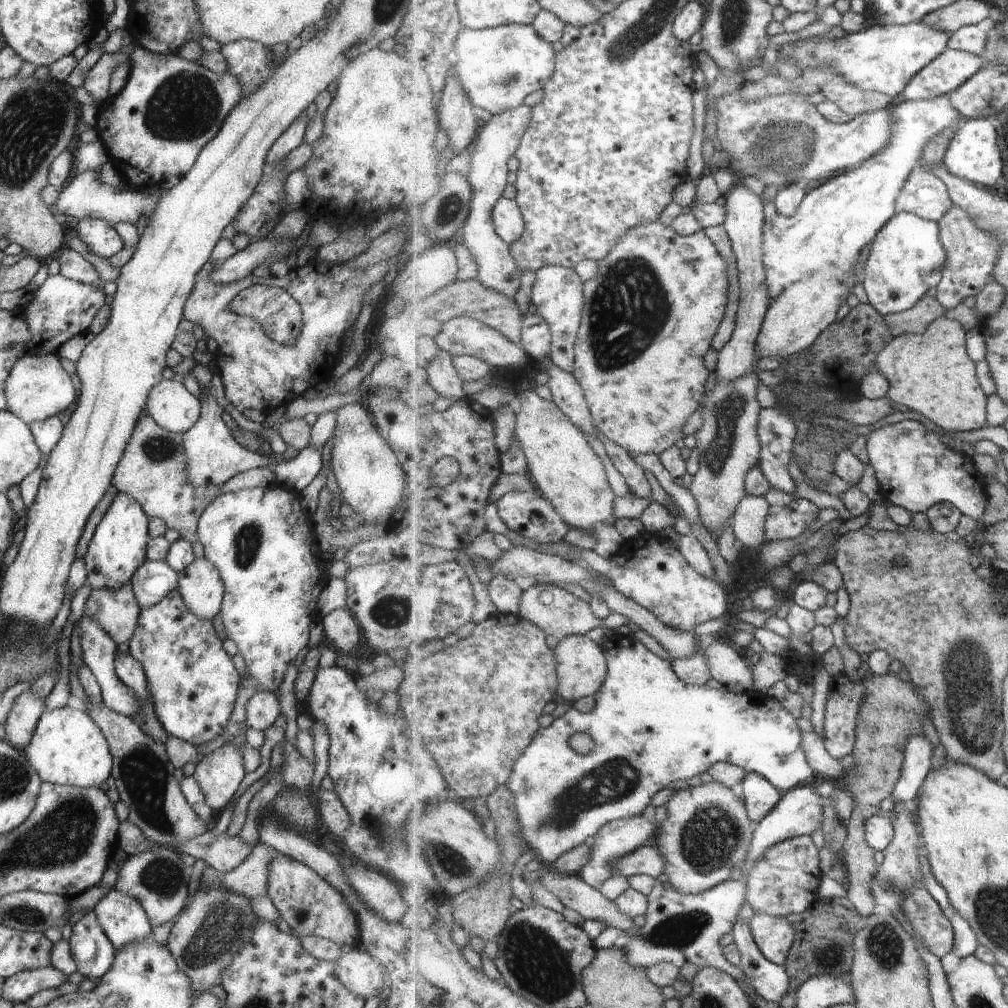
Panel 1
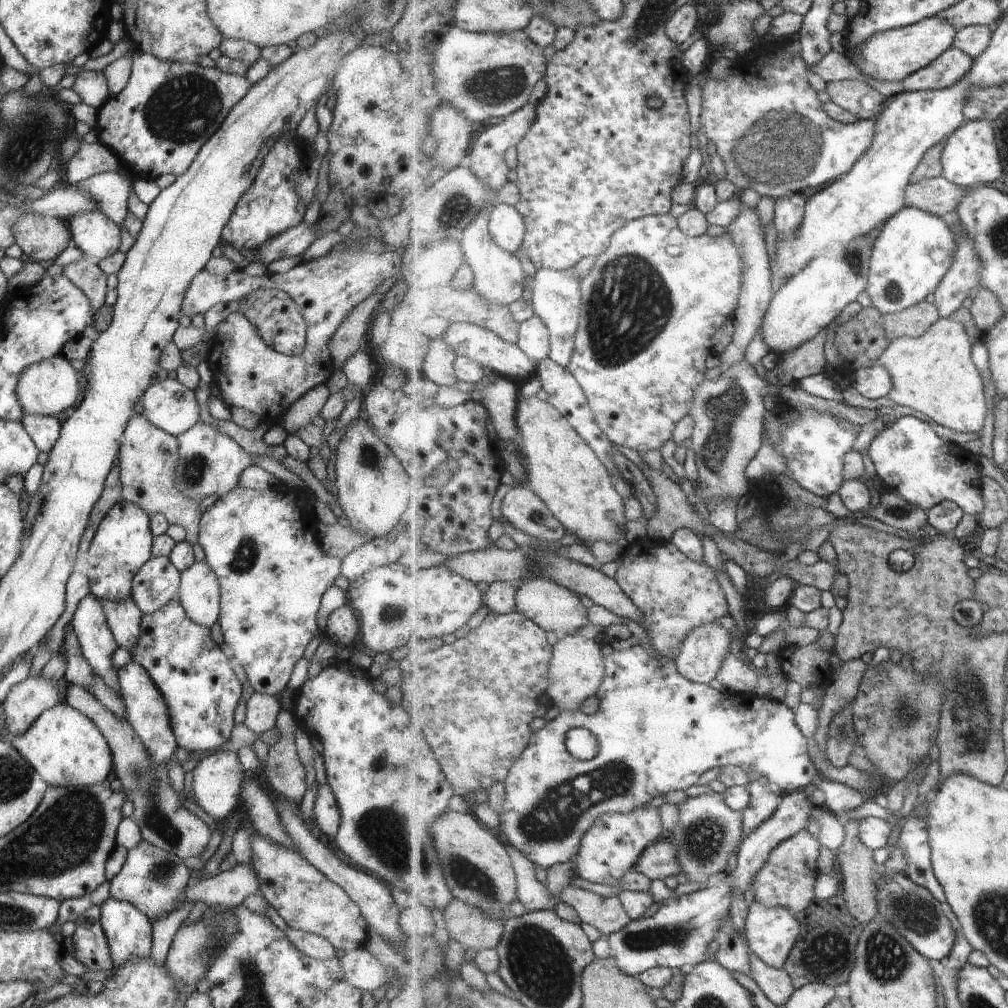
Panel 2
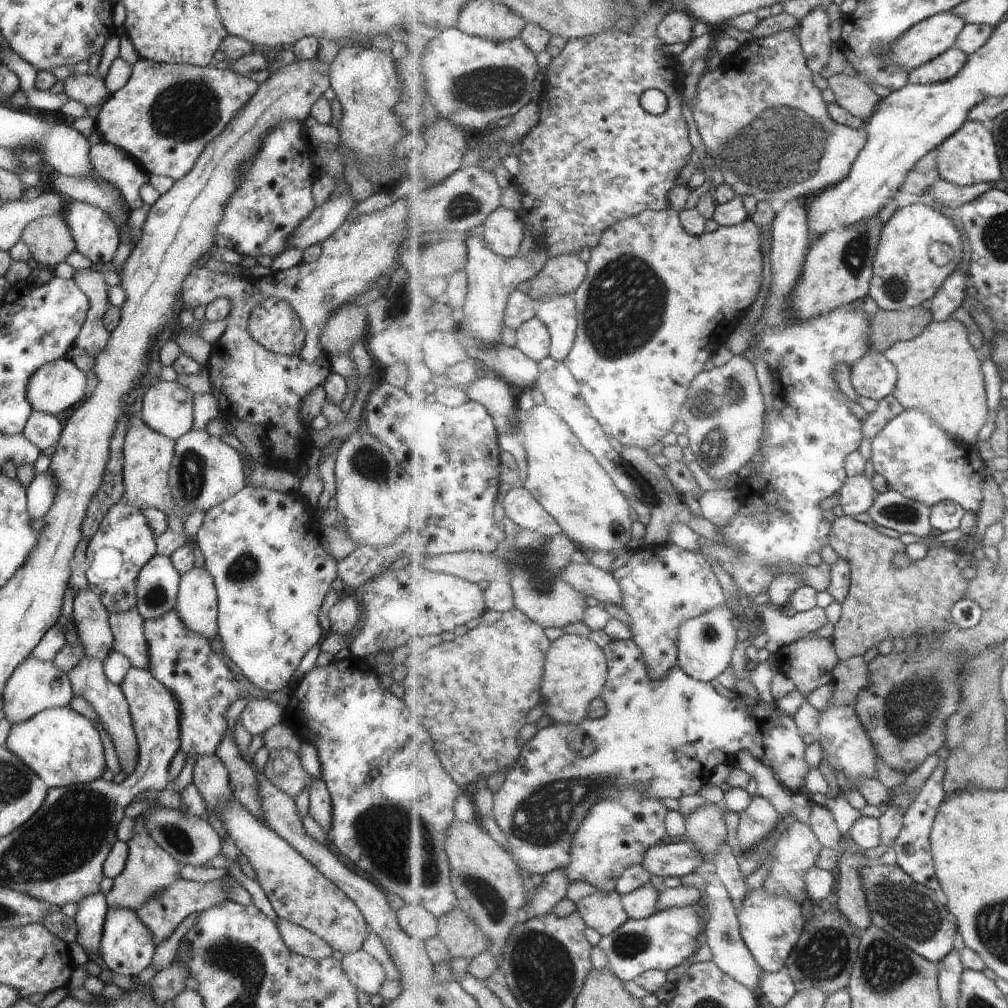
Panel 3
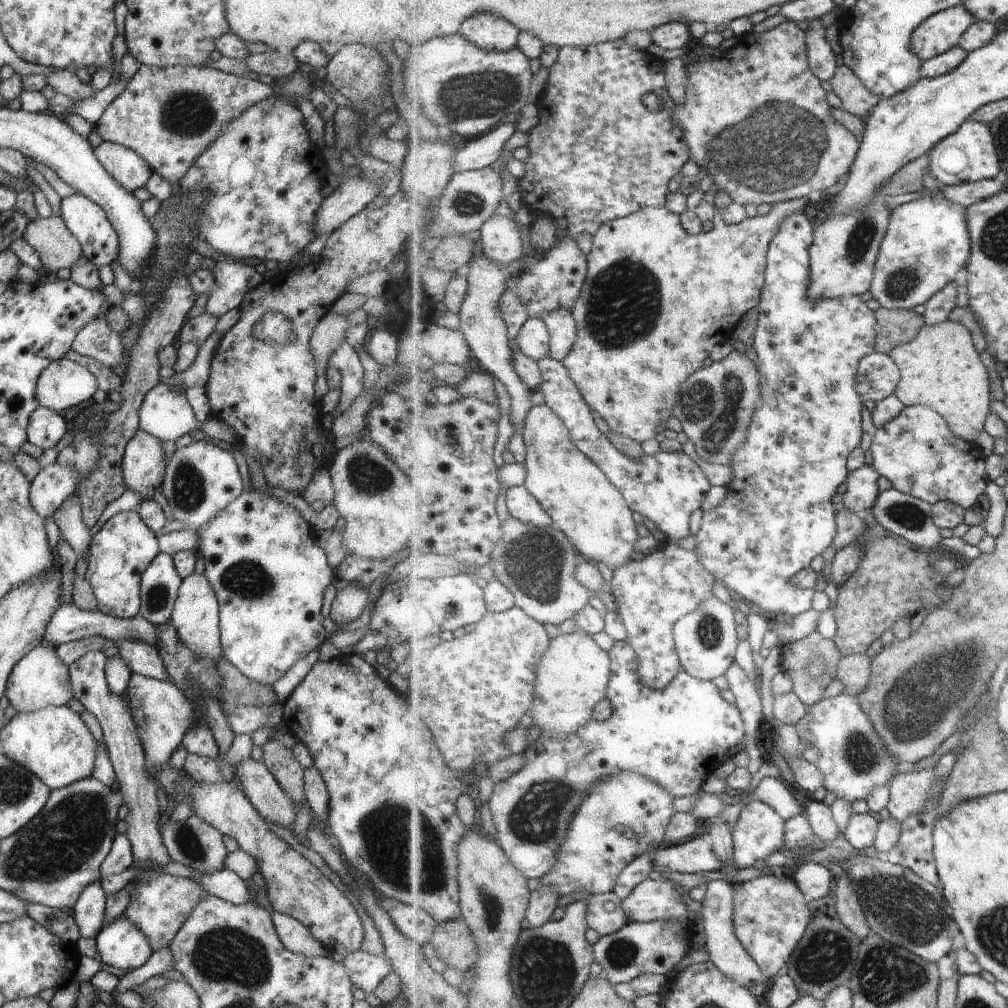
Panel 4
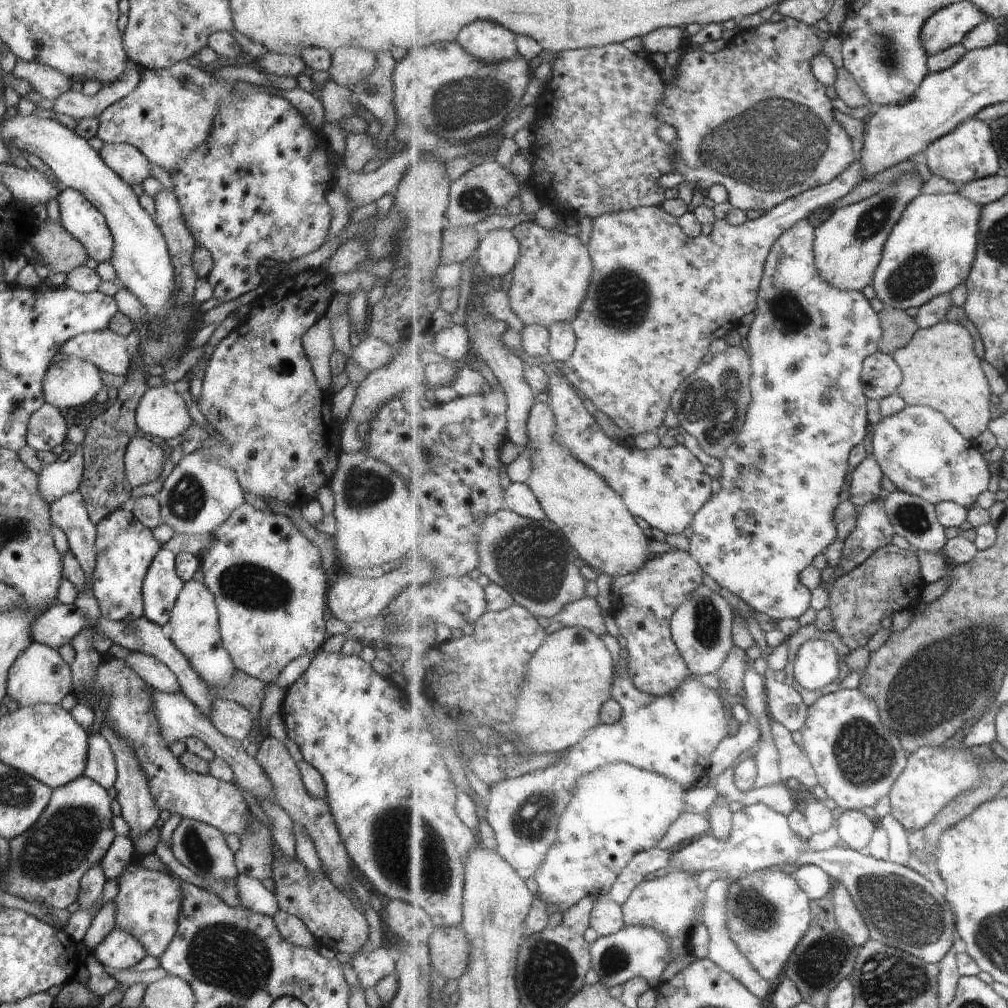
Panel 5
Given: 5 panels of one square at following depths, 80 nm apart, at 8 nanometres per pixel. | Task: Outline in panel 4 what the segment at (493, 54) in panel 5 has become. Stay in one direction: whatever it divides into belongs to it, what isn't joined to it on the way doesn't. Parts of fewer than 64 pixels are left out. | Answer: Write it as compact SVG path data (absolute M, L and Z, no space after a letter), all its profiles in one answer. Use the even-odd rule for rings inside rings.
M481 11L463 21L460 33L484 49L506 51L517 47L520 30L493 11Z

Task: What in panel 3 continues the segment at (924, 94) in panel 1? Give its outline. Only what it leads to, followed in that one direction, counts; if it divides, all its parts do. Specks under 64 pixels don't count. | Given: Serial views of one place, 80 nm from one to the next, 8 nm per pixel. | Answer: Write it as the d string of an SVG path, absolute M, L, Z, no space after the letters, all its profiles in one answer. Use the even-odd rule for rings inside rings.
M956 46L940 57L911 71L909 84L932 85L955 78L967 64L968 54Z

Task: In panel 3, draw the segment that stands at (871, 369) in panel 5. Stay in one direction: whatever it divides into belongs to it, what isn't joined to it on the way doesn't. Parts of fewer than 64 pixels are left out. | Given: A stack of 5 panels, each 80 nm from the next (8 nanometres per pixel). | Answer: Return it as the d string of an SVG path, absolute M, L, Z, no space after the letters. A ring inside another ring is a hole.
M879 351L865 355L850 371L850 382L859 395L877 401L887 398L895 390L898 372L891 361Z

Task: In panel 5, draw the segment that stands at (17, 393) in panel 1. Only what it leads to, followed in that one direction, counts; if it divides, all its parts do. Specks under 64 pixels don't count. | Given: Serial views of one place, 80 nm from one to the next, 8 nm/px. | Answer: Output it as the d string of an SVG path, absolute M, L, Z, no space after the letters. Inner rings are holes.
M68 356L47 367L42 384L44 402L61 410L87 404L101 388L102 378L94 364Z

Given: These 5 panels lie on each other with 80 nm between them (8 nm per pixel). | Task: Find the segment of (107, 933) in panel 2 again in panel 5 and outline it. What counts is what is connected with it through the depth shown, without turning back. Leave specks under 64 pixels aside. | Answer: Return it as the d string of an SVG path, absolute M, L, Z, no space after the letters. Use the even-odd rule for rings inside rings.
M113 927L92 950L97 962L103 966L125 970L145 958L146 950L132 935Z

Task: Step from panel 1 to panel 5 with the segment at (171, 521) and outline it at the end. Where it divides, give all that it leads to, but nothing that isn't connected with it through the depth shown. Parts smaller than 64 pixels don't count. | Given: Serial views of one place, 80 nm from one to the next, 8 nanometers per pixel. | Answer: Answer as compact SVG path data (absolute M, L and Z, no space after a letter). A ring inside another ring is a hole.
M133 436L124 450L124 473L131 488L159 477L163 468L161 448L143 436Z

